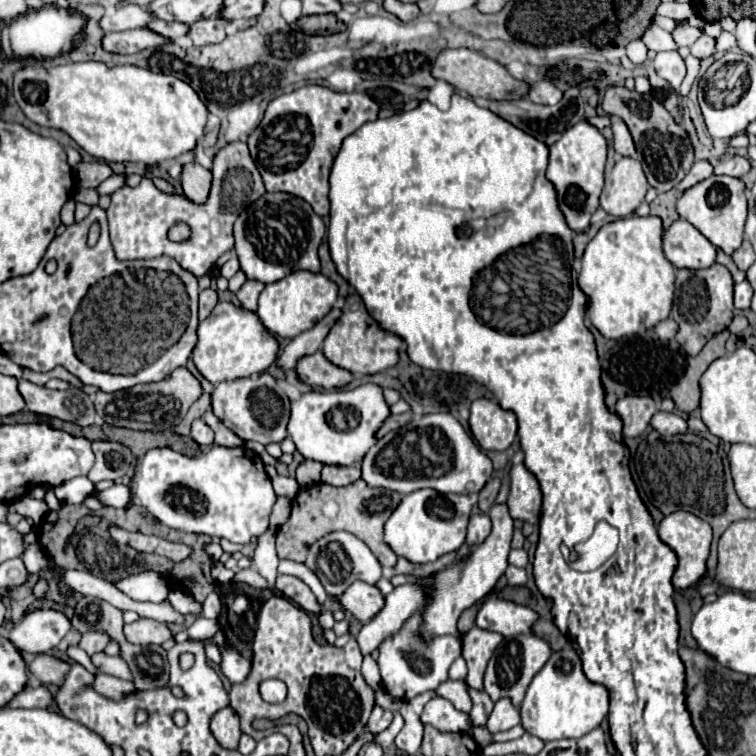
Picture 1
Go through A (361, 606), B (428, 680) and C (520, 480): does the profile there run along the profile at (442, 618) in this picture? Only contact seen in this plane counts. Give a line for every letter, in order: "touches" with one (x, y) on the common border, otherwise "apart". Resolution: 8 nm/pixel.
A: apart
B: touches (436, 635)
C: touches (508, 511)

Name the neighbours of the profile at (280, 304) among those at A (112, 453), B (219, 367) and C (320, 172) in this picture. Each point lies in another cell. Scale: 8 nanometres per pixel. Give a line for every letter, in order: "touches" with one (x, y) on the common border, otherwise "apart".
A: apart
B: touches (265, 327)
C: apart

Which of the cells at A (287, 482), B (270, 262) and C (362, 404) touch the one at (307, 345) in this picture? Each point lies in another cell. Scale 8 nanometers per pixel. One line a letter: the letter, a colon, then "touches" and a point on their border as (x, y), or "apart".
A: apart
B: apart
C: apart

